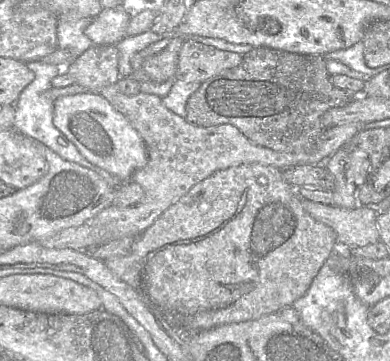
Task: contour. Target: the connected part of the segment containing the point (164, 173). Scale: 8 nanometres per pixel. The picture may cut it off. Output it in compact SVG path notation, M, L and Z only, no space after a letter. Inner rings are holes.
M117 84L106 86L99 93L138 131L147 147L148 162L132 175L132 180L144 190L144 200L125 208L108 206L91 219L94 225L102 223L107 229L106 232L101 232L101 241L95 247L124 237L137 237L193 186L219 170L252 163L270 165L280 170L323 164L355 136L363 125L351 122L326 129L317 144L312 147L312 151L285 153L252 143L231 124L212 127L194 125L170 111L163 104L162 98L155 94L140 92L136 95L126 95Z

